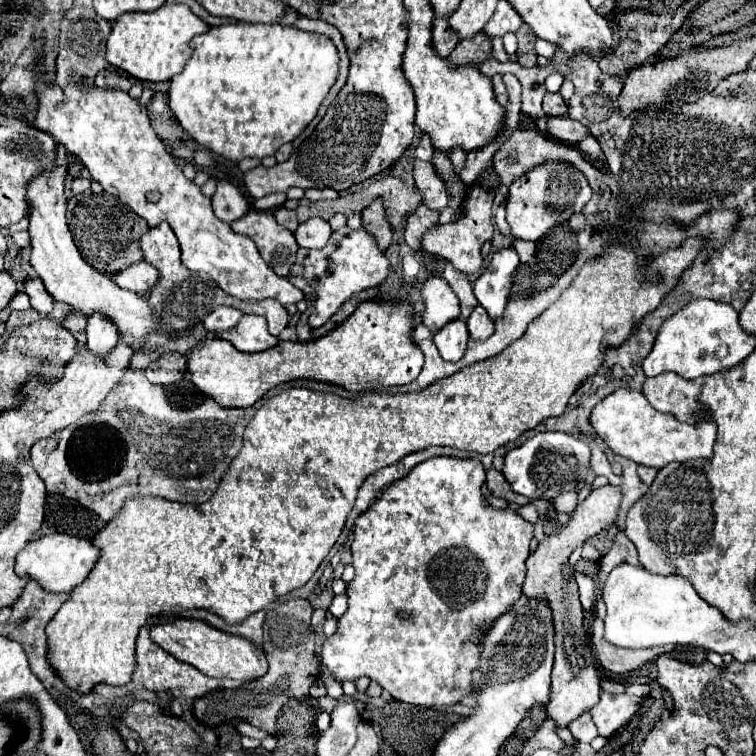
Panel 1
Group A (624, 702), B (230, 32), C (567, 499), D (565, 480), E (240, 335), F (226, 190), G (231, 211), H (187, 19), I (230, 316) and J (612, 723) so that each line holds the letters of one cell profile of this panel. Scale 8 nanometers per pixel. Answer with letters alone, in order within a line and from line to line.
A J
B
C
D
E
F G
H
I

